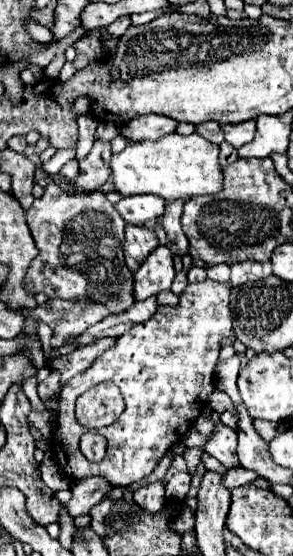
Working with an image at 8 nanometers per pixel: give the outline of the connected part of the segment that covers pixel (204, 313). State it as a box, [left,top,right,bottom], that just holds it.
[53,280,231,486]

